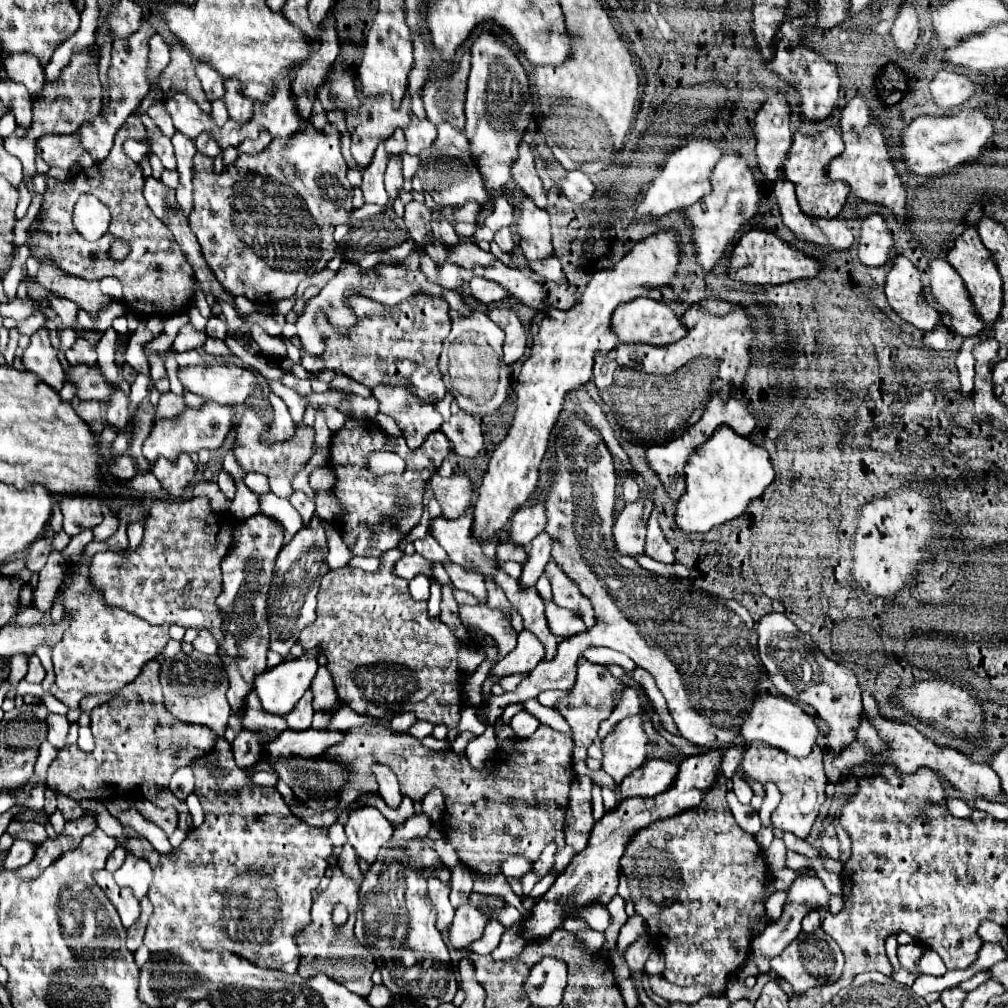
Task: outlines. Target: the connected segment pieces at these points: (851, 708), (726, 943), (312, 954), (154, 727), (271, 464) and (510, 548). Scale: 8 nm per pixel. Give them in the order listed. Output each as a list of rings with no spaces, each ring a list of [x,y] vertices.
[[[766,613],[758,621],[758,653],[768,671],[768,677],[776,689],[792,701],[818,707],[816,713],[828,723],[830,747],[838,753],[844,745],[856,739],[858,715],[862,711],[860,683],[852,669],[828,659],[812,641],[808,633],[802,633],[784,613]]]
[[[724,783],[714,785],[698,809],[688,809],[686,813],[666,817],[664,821],[638,829],[626,845],[620,867],[628,881],[634,909],[646,919],[652,937],[654,927],[658,927],[656,941],[666,955],[666,969],[662,973],[664,979],[678,987],[708,983],[712,993],[724,993],[726,979],[732,977],[732,973],[736,973],[748,957],[750,939],[766,927],[764,899],[770,883],[760,845],[754,835],[736,825],[728,809]]]
[[[356,891],[350,893],[350,897],[346,895],[346,903],[348,903],[348,921],[344,927],[336,927],[332,923],[332,909],[334,909],[334,895],[324,895],[318,901],[314,901],[312,905],[312,923],[310,927],[306,927],[300,937],[298,937],[298,949],[300,949],[300,965],[298,965],[298,975],[308,979],[314,977],[318,973],[328,975],[330,979],[346,985],[350,991],[368,997],[370,989],[372,989],[372,973],[376,969],[376,961],[374,955],[370,951],[366,951],[358,939],[354,937],[354,917],[356,917],[356,909],[352,909],[352,903],[358,903],[358,895]]]
[[[148,681],[148,687],[138,687],[134,683],[124,687],[116,699],[94,707],[90,711],[90,719],[90,729],[96,741],[94,751],[84,753],[77,744],[66,746],[58,751],[58,757],[48,767],[46,787],[56,795],[62,793],[78,803],[88,797],[128,795],[136,791],[144,779],[168,787],[176,769],[190,765],[198,755],[206,755],[218,741],[218,735],[206,725],[180,721],[174,725],[160,725],[158,699],[154,697],[152,681]]]
[[[248,407],[242,413],[242,419],[236,427],[236,437],[234,437],[234,457],[238,459],[238,465],[244,471],[256,471],[268,477],[268,485],[270,491],[278,497],[290,497],[294,493],[292,489],[292,479],[296,473],[300,473],[306,463],[312,457],[312,445],[314,445],[314,429],[308,425],[296,425],[296,433],[286,439],[286,441],[274,441],[274,443],[264,443],[262,441],[262,433],[268,431],[268,423],[262,421],[262,417],[258,415],[258,411],[254,407]]]
[[[502,541],[502,543],[498,543],[498,547],[496,547],[496,559],[498,559],[498,561],[524,563],[524,561],[528,559],[528,555],[526,555],[526,551],[524,551],[520,545],[516,545],[516,543],[512,543],[512,541]]]

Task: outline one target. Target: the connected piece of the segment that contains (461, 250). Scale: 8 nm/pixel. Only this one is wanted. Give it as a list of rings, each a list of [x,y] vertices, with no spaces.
[[[460,241],[458,245],[448,247],[448,261],[454,265],[460,265],[468,271],[474,271],[476,267],[486,267],[488,263],[496,261],[498,257],[492,251],[480,249],[476,243],[464,243]]]

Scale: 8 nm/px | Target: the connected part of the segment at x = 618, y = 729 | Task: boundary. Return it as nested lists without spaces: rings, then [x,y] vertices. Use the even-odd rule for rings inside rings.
[[[648,711],[628,715],[614,725],[602,743],[602,769],[616,781],[622,783],[638,765],[646,761],[650,739],[644,731],[644,721],[652,719]]]

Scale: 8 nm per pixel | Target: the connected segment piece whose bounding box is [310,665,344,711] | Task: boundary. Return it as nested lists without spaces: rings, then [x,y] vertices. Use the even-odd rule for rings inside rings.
[[[320,665],[316,677],[312,679],[312,685],[310,685],[310,691],[314,695],[314,709],[320,711],[320,709],[332,709],[332,707],[342,707],[344,703],[338,701],[338,695],[334,691],[334,683],[332,683],[332,677],[328,673],[326,667]]]

